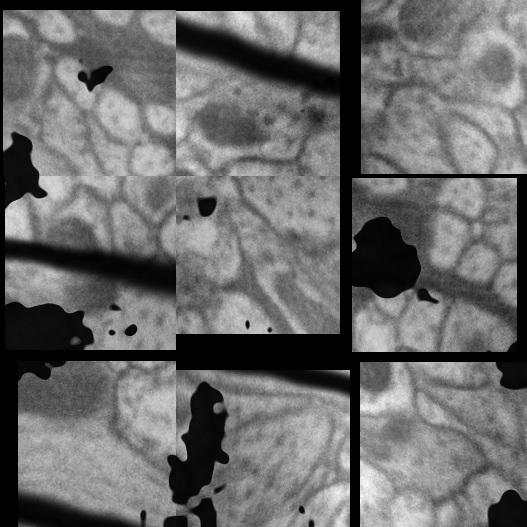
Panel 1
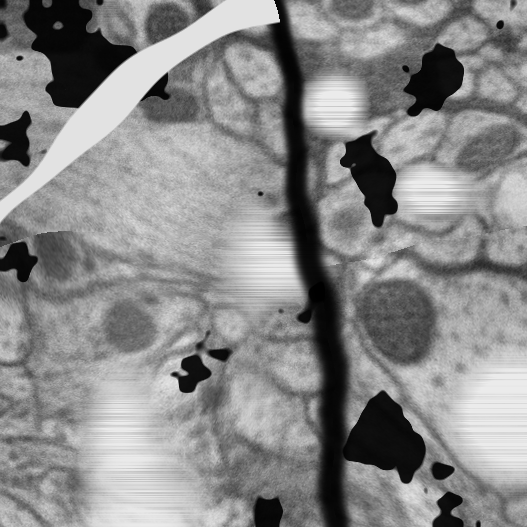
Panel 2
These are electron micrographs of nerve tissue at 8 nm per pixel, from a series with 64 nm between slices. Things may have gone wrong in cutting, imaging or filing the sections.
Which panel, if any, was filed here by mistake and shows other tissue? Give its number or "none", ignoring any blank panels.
none

